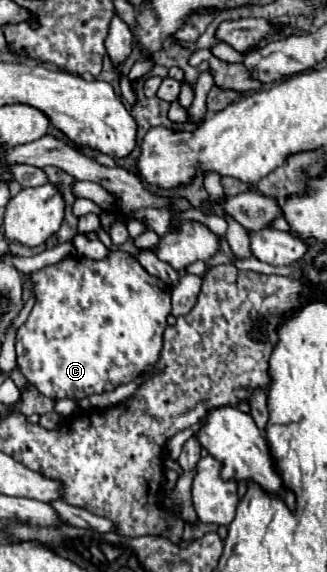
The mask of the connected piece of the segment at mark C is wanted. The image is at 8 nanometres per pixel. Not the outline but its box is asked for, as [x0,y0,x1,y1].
[16,251,170,401]

